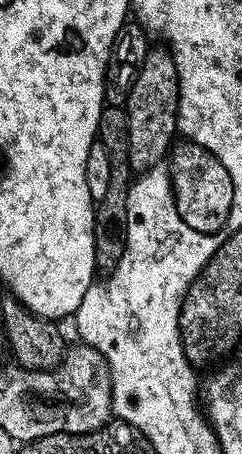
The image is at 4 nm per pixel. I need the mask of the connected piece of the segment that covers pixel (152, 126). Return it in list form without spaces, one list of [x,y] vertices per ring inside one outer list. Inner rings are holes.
[[[151,48],[147,52],[141,71],[135,76],[135,84],[131,84],[129,98],[124,104],[127,112],[129,168],[134,175],[145,174],[151,168],[162,165],[179,134],[177,129],[179,76],[173,55],[168,49],[160,49]]]

